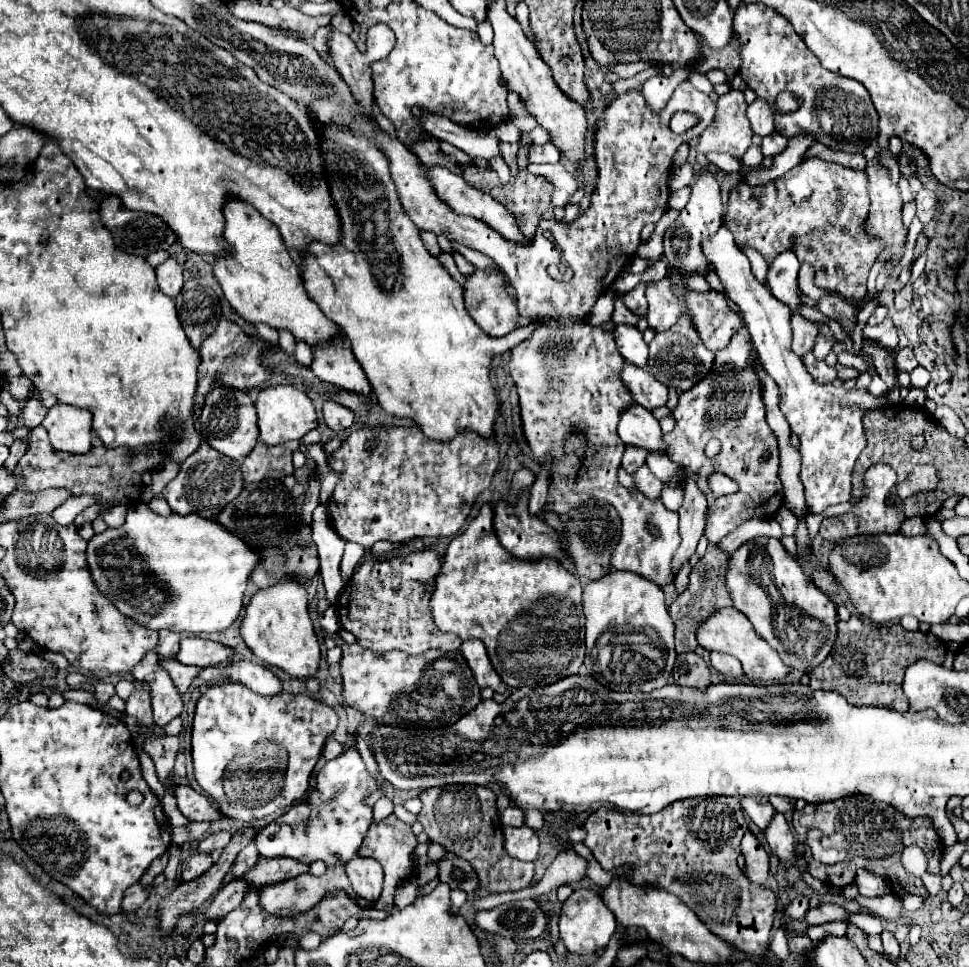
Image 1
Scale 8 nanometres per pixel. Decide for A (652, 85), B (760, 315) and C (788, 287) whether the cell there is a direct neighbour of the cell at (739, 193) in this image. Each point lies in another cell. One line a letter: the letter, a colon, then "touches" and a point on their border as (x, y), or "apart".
A: apart
B: touches (732, 236)
C: touches (785, 250)

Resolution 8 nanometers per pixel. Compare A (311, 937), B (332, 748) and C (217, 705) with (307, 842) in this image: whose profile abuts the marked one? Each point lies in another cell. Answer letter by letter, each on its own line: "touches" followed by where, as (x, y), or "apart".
A: apart
B: touches (338, 755)
C: touches (287, 809)

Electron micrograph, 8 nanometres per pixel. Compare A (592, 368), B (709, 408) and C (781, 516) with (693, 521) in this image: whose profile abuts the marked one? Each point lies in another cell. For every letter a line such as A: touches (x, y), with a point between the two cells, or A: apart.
A: touches (678, 545)
B: touches (702, 494)
C: apart

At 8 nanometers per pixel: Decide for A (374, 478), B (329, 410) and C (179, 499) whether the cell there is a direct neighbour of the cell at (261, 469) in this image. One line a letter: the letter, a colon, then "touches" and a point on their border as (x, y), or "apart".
A: apart
B: apart
C: touches (241, 473)

